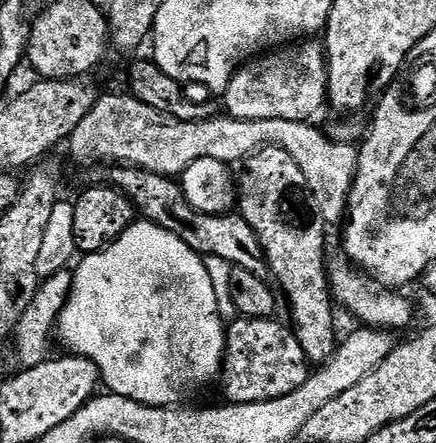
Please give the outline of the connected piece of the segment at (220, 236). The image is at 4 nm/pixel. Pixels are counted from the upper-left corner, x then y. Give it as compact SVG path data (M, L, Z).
M114 165L111 170L109 184L121 191L145 220L184 239L184 243L188 243L188 247L192 247L199 257L224 259L231 267L239 265L261 277L270 277L270 264L266 262L260 239L256 239L256 231L252 231L252 227L248 227L246 220L237 212L196 211L196 207L188 203L181 184L175 178L165 177L156 171L137 169L134 165Z

